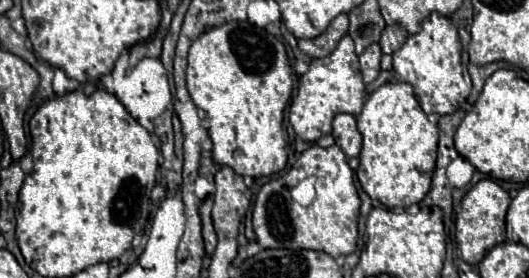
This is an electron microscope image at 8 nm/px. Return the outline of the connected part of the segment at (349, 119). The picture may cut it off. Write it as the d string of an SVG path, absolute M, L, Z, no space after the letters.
M337 114L333 120L333 136L335 142L343 148L343 152L351 156L359 156L361 152L361 132L357 130L357 120L353 114Z

